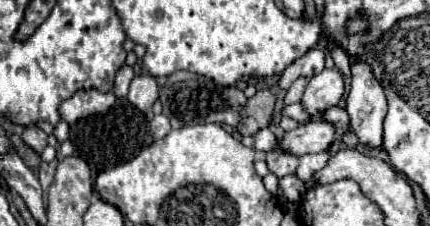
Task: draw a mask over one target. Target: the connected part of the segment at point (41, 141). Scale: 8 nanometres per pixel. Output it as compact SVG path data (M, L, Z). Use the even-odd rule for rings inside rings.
M35 125L25 127L21 139L25 141L25 145L29 145L37 153L43 153L43 149L47 147L47 135L39 127L35 127Z

